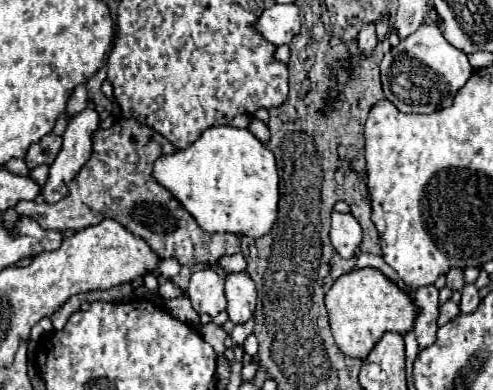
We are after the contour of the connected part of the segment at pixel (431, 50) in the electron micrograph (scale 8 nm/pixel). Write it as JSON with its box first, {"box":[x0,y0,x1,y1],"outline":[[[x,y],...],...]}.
{"box":[381,24,473,114],"outline":[[[421,24],[417,32],[407,36],[393,48],[393,64],[387,72],[381,72],[385,98],[407,114],[431,114],[449,108],[459,94],[459,88],[467,84],[473,68],[465,52],[451,46],[437,24]]]}

